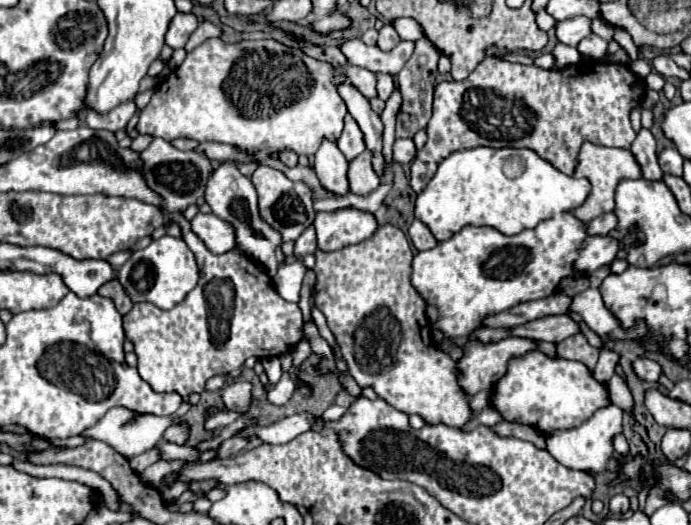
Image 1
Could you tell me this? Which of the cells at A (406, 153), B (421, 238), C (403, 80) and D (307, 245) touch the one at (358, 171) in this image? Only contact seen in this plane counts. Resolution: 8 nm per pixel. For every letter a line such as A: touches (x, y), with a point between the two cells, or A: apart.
A: apart
B: apart
C: apart
D: apart

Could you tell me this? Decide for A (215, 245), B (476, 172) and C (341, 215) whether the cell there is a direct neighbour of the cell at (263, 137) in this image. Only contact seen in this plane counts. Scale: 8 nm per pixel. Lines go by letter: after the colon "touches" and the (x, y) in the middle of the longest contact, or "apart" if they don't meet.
A: apart
B: apart
C: apart

